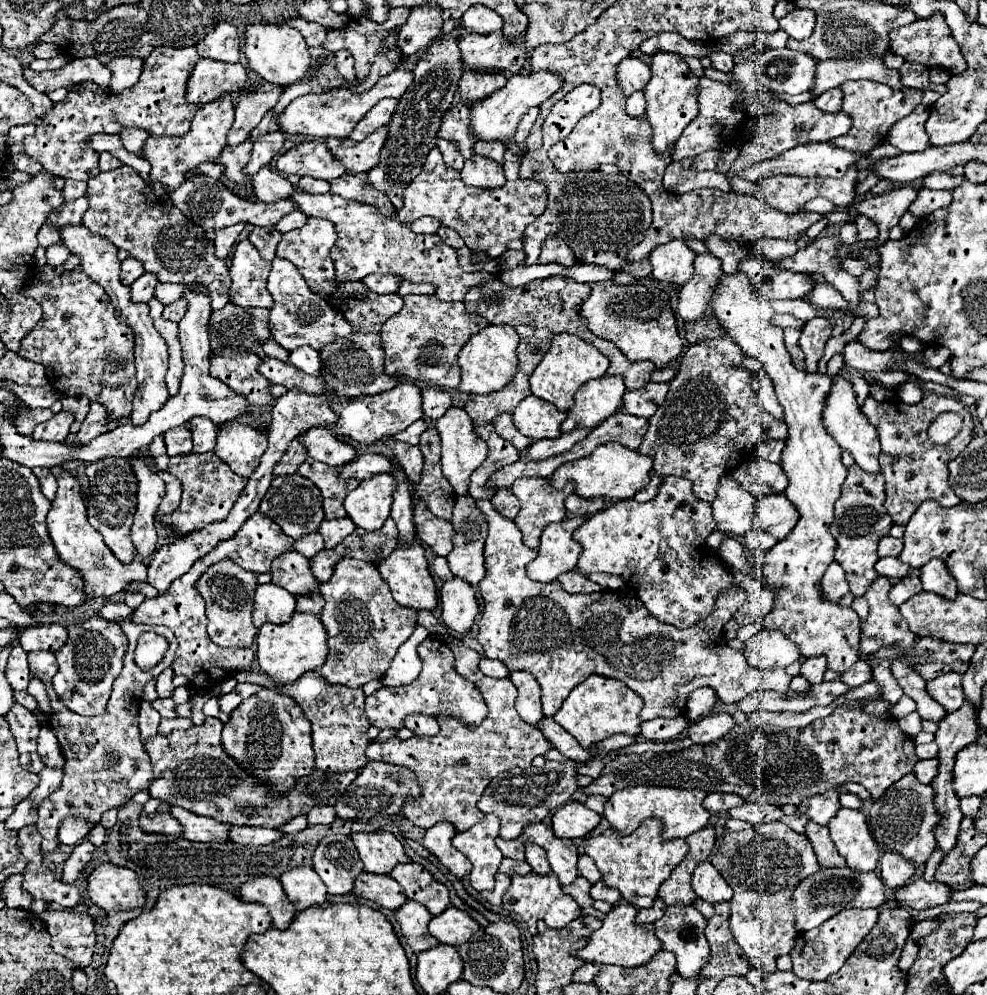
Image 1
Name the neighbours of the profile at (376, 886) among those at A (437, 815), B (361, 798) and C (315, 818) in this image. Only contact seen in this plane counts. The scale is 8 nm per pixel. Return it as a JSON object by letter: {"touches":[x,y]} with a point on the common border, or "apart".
{"A":"apart","B":"apart","C":"apart"}

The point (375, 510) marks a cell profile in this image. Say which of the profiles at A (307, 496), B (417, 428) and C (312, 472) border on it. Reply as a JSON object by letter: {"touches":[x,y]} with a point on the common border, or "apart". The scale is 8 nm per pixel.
{"A":"apart","B":"apart","C":{"touches":[345,497]}}

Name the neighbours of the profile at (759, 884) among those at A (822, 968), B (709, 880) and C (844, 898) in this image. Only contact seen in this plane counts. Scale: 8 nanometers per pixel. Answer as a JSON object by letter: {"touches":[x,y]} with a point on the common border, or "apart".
{"A":{"touches":[794,944]},"B":{"touches":[722,877]},"C":{"touches":[792,895]}}

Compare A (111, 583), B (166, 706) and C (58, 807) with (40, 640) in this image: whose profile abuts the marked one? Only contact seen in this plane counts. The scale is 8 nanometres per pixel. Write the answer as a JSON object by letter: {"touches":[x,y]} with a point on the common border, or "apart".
{"A":"apart","B":"apart","C":{"touches":[42,650]}}

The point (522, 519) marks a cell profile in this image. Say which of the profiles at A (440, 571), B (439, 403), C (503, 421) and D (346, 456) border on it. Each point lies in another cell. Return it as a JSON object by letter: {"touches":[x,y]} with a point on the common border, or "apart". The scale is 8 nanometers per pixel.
{"A":"apart","B":"apart","C":"apart","D":"apart"}

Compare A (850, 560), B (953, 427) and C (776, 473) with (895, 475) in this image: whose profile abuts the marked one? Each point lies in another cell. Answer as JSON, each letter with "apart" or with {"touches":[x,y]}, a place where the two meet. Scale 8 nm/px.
{"A":{"touches":[885,499]},"B":{"touches":[942,415]},"C":"apart"}

